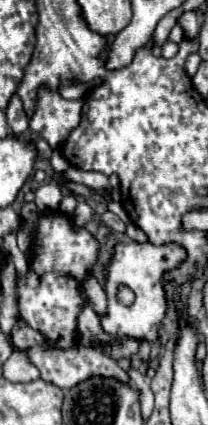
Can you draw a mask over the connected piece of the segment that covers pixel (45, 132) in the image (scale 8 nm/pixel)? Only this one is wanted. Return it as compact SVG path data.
M40 87L36 95L36 107L30 117L30 129L38 133L52 149L60 147L68 139L68 133L80 125L80 109L88 95L84 93L82 97L84 99L78 101L66 101L58 91Z

